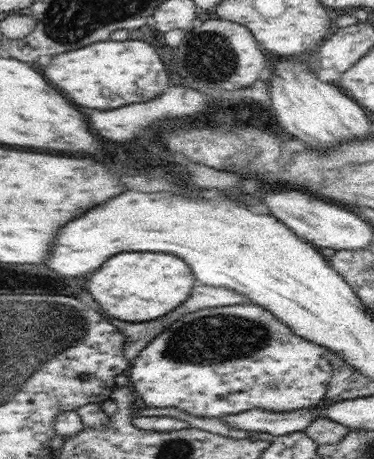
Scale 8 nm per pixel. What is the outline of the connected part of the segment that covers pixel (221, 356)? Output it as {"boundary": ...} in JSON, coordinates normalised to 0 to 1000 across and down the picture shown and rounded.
{"boundary":[[[668,658],[644,660],[644,664],[548,671],[527,678],[527,682],[495,686],[489,695],[479,695],[457,712],[447,712],[425,734],[414,734],[404,743],[404,752],[393,752],[361,780],[361,786],[350,791],[340,813],[350,834],[348,843],[369,865],[380,867],[393,887],[473,887],[524,906],[599,911],[604,904],[658,898],[676,889],[767,898],[848,885],[853,874],[872,865],[880,830],[890,817],[890,802],[880,786],[888,773],[890,767],[880,758],[842,749],[842,745],[832,745],[783,723],[783,715],[773,715],[762,702],[746,697],[719,673]]]}

